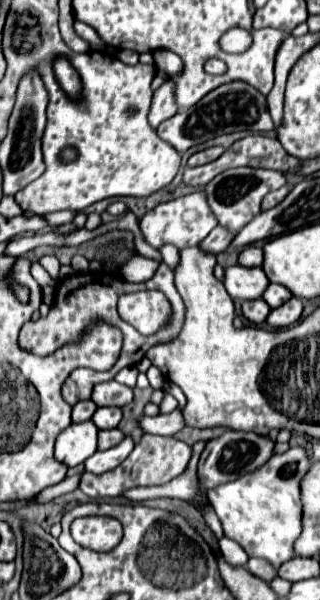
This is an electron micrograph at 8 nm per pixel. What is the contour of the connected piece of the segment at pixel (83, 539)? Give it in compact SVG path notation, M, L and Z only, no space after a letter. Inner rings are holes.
M87 516L77 518L71 524L71 536L77 544L85 548L107 552L121 542L123 528L119 520L107 516Z

